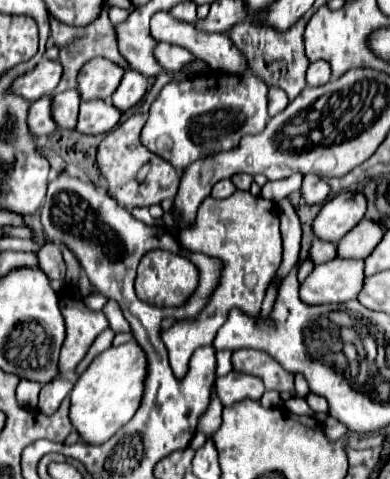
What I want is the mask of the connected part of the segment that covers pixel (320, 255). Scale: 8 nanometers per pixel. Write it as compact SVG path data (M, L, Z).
M314 240L310 246L310 252L308 252L308 258L314 264L322 264L326 260L332 260L332 258L336 258L336 244L324 242L324 240Z

